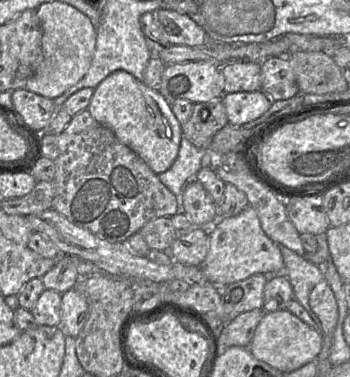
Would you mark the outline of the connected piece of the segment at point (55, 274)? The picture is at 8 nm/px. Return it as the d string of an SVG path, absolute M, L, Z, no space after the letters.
M74 255L60 256L53 268L42 277L44 287L61 294L75 288L81 279L77 271L81 261L83 260Z

